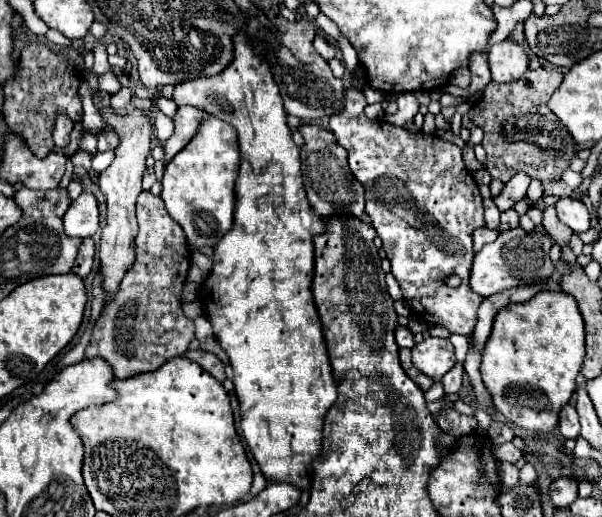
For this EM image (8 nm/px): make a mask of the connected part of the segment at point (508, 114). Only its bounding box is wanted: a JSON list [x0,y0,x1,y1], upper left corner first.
[462,67,576,183]

